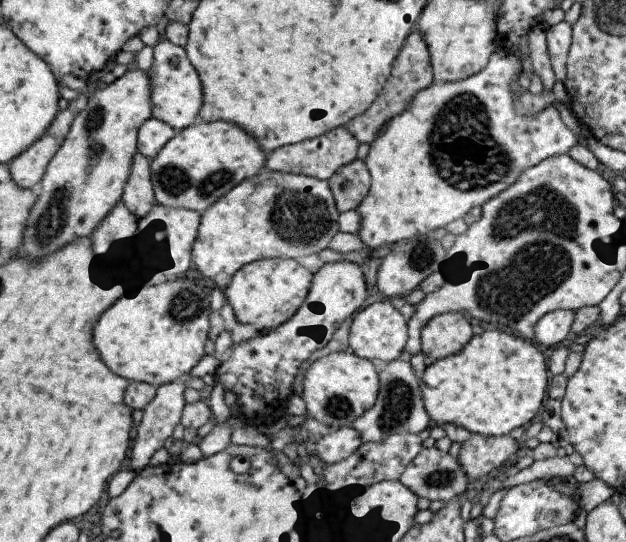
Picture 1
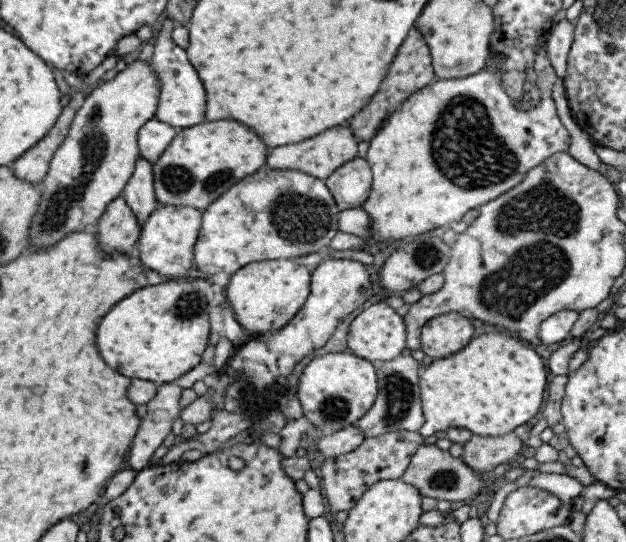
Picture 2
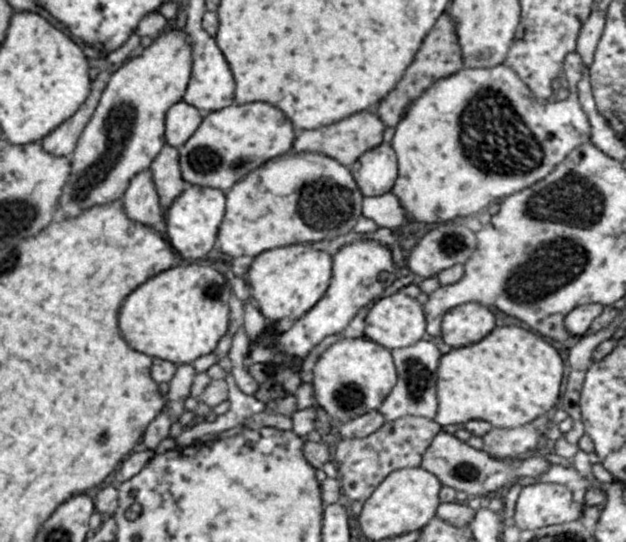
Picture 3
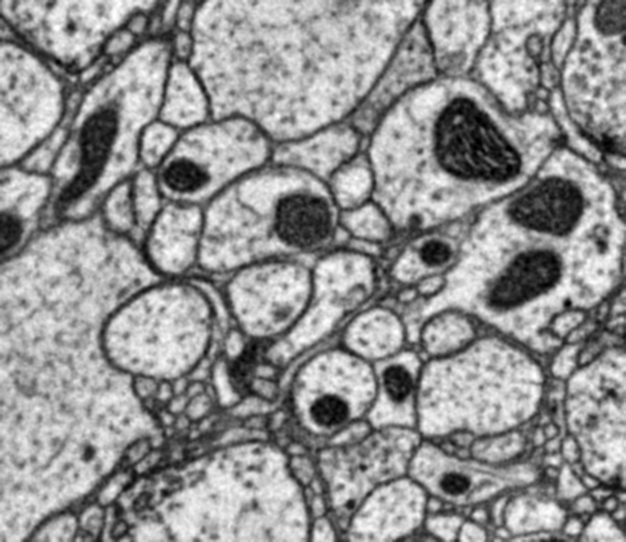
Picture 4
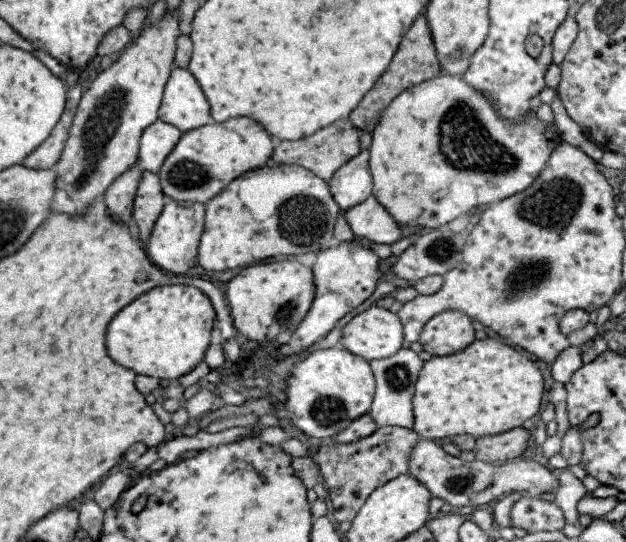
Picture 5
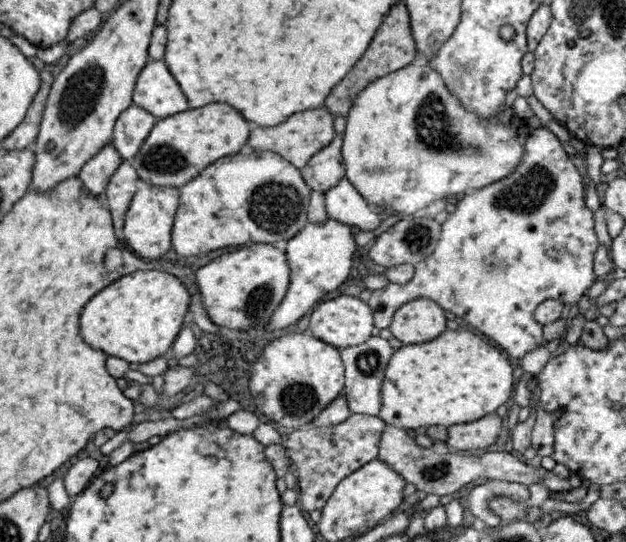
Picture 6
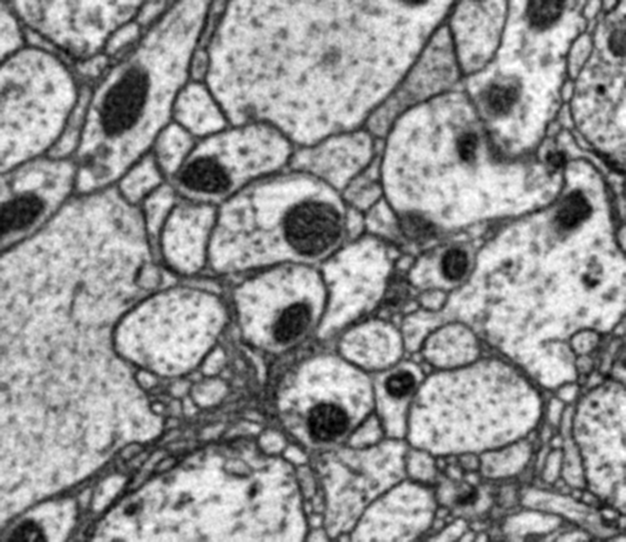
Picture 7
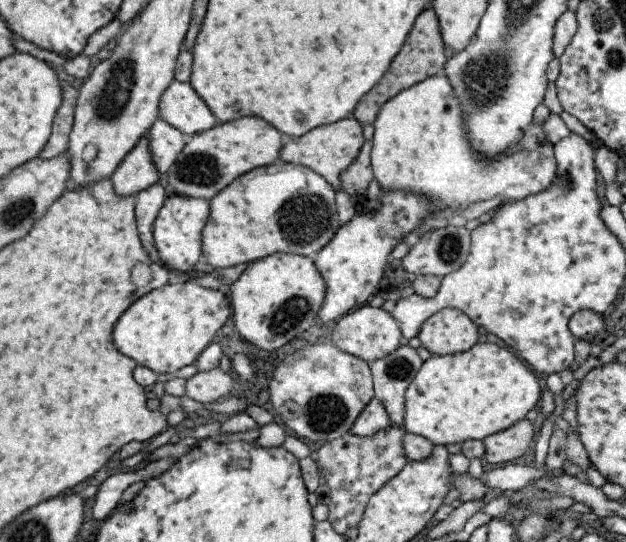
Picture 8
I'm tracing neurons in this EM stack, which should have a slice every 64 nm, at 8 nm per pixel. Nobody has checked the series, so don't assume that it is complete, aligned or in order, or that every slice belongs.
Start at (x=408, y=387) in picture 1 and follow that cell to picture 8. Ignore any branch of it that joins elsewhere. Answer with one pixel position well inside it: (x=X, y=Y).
(x=391, y=375)

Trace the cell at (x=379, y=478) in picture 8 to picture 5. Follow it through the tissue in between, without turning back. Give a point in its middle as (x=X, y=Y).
(x=352, y=471)

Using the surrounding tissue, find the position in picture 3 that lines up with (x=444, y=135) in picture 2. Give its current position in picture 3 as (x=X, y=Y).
(x=470, y=125)

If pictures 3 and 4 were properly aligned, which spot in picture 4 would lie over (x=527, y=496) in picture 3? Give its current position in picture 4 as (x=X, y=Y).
(x=512, y=504)

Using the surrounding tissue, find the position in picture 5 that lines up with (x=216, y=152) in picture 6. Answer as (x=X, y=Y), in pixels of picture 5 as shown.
(x=243, y=166)

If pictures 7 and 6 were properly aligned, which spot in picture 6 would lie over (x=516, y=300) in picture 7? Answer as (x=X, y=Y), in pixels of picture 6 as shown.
(x=483, y=272)

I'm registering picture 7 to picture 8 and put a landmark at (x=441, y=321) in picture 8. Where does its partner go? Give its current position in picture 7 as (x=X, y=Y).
(x=445, y=335)

